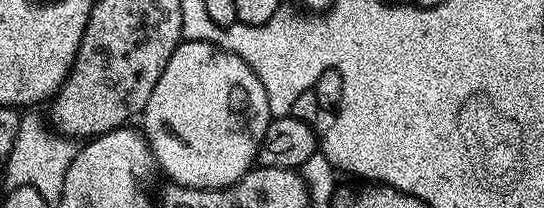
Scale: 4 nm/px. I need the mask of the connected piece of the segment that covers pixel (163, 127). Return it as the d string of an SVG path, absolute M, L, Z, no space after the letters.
M181 40L174 55L170 55L170 63L166 63L162 71L162 79L158 79L154 91L150 91L150 99L142 114L142 132L148 139L155 164L159 168L161 165L165 175L177 181L177 186L221 189L241 181L257 164L262 135L266 135L266 127L272 118L270 103L258 75L254 75L238 55L211 45L209 41Z

